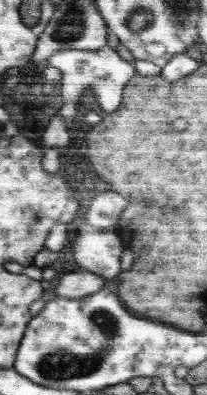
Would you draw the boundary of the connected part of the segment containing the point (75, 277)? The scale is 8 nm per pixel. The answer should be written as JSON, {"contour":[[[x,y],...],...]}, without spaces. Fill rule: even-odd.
{"contour":[[[79,270],[65,273],[53,290],[59,299],[79,299],[93,295],[106,286],[106,277],[94,272]]]}

